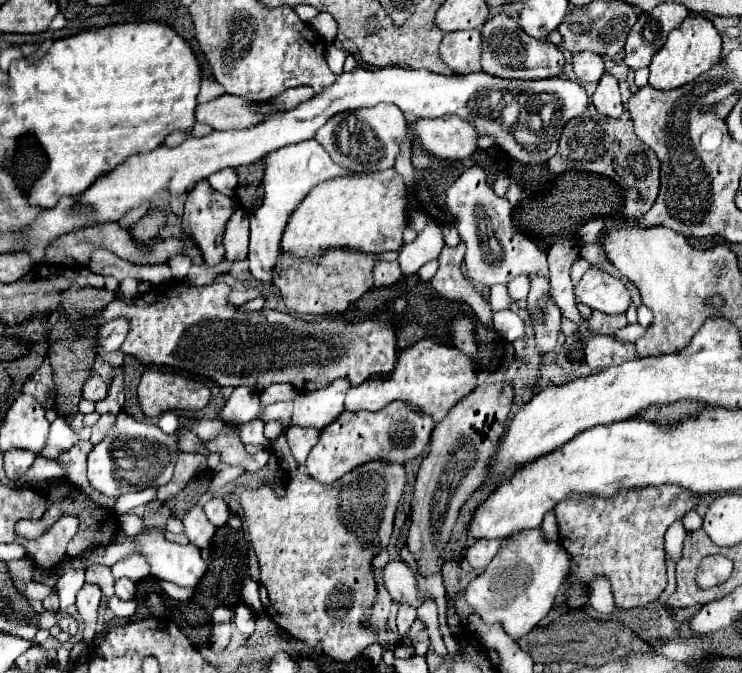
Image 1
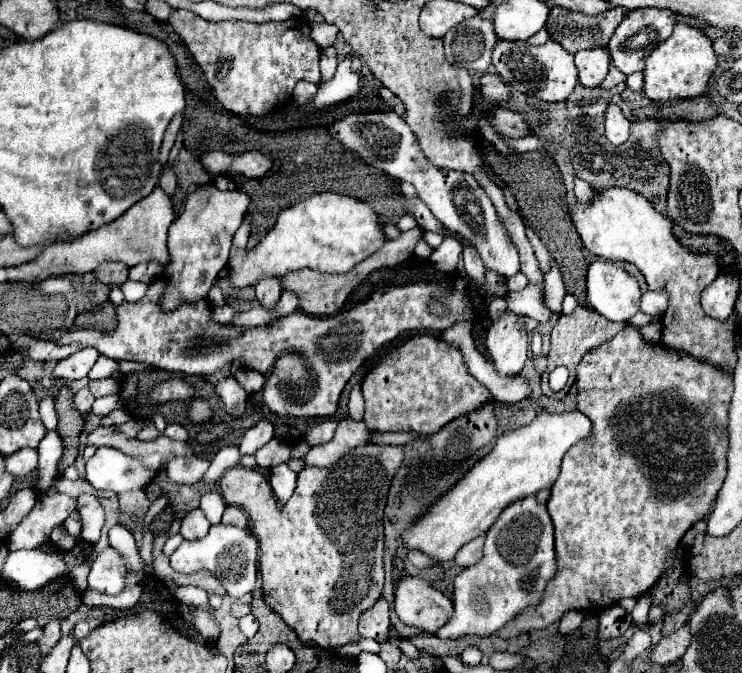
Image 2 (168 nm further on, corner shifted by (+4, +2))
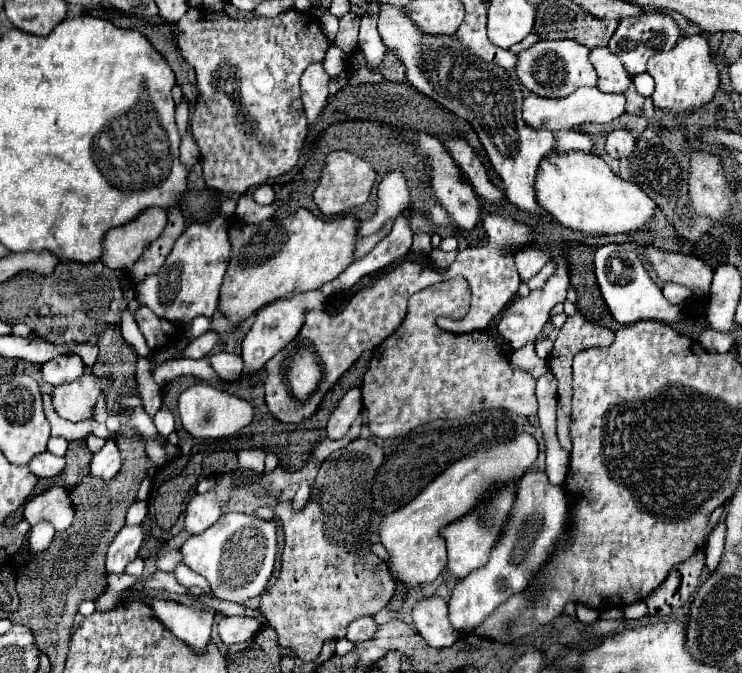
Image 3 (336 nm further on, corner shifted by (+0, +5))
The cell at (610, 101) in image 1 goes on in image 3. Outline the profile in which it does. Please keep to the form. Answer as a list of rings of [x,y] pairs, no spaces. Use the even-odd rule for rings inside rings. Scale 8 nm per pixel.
[[[614,130],[606,136],[606,154],[620,160],[630,156],[634,150],[634,136],[628,130]]]

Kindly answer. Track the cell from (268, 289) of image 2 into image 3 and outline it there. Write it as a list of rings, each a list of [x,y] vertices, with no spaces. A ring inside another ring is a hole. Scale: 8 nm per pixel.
[[[314,290],[314,292],[304,292],[304,294],[288,298],[288,300],[276,300],[276,304],[268,304],[268,308],[262,308],[256,314],[252,330],[246,334],[246,338],[242,342],[242,360],[244,360],[244,372],[242,372],[242,376],[254,374],[276,352],[280,352],[282,348],[286,348],[296,338],[296,334],[300,332],[300,328],[304,326],[306,312],[310,312],[310,310],[322,310],[324,308],[324,300],[326,300],[326,296],[320,290]]]

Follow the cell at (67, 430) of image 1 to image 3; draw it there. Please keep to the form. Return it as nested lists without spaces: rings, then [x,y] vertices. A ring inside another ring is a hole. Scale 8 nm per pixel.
[[[52,436],[48,442],[48,452],[56,454],[56,456],[64,456],[66,448],[68,448],[68,440],[62,436]]]

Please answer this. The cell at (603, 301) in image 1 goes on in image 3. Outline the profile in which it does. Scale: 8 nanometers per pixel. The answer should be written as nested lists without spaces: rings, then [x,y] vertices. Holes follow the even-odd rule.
[[[604,244],[596,250],[594,258],[594,272],[596,280],[602,292],[602,298],[620,324],[634,324],[640,320],[660,320],[660,322],[678,322],[684,318],[684,312],[680,306],[670,304],[662,288],[656,286],[656,282],[650,278],[650,274],[644,270],[644,264],[640,260],[640,252],[634,246],[628,244]]]

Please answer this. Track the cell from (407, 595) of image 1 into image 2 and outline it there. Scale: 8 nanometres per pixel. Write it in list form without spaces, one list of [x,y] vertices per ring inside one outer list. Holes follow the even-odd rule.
[[[400,577],[394,589],[394,609],[400,621],[434,633],[454,615],[452,599],[418,577]]]

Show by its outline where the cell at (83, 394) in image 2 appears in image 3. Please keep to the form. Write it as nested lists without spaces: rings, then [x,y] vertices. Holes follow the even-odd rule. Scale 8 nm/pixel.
[[[82,374],[80,380],[64,382],[54,386],[52,402],[54,410],[60,418],[70,422],[88,420],[94,416],[96,400],[104,396],[104,392],[110,388],[112,380],[108,378],[94,378],[92,374]]]

